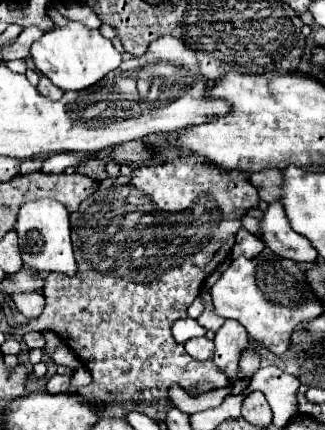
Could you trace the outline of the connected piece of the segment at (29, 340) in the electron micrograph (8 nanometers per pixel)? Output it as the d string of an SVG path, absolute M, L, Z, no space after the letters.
M29 332L22 337L22 340L29 349L41 349L45 346L45 339L40 332Z

